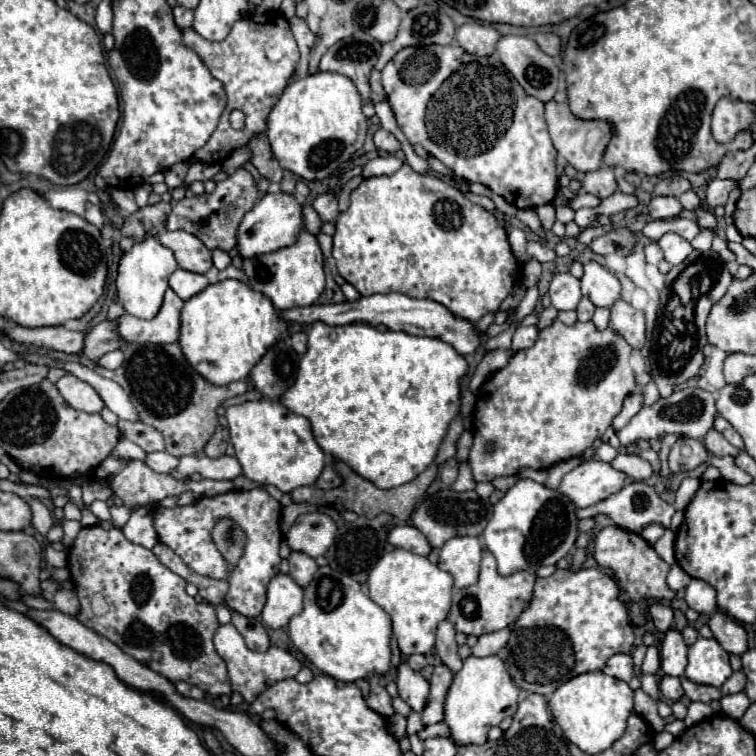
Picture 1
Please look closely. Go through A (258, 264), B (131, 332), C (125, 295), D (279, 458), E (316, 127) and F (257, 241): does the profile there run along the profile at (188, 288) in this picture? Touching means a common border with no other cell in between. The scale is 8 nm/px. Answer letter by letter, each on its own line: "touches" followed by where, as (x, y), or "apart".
A: apart
B: touches (177, 294)
C: touches (169, 276)
D: apart
E: apart
F: apart

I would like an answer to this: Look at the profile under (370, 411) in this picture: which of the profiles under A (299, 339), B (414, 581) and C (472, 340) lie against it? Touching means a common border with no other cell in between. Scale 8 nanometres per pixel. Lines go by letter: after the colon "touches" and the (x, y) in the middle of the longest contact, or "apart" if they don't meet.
A: touches (307, 343)
B: apart
C: touches (430, 337)

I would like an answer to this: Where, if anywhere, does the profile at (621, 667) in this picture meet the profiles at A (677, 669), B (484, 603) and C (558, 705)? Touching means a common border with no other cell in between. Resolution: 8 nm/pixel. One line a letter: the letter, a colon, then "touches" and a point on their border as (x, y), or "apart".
A: apart
B: apart
C: touches (613, 677)

